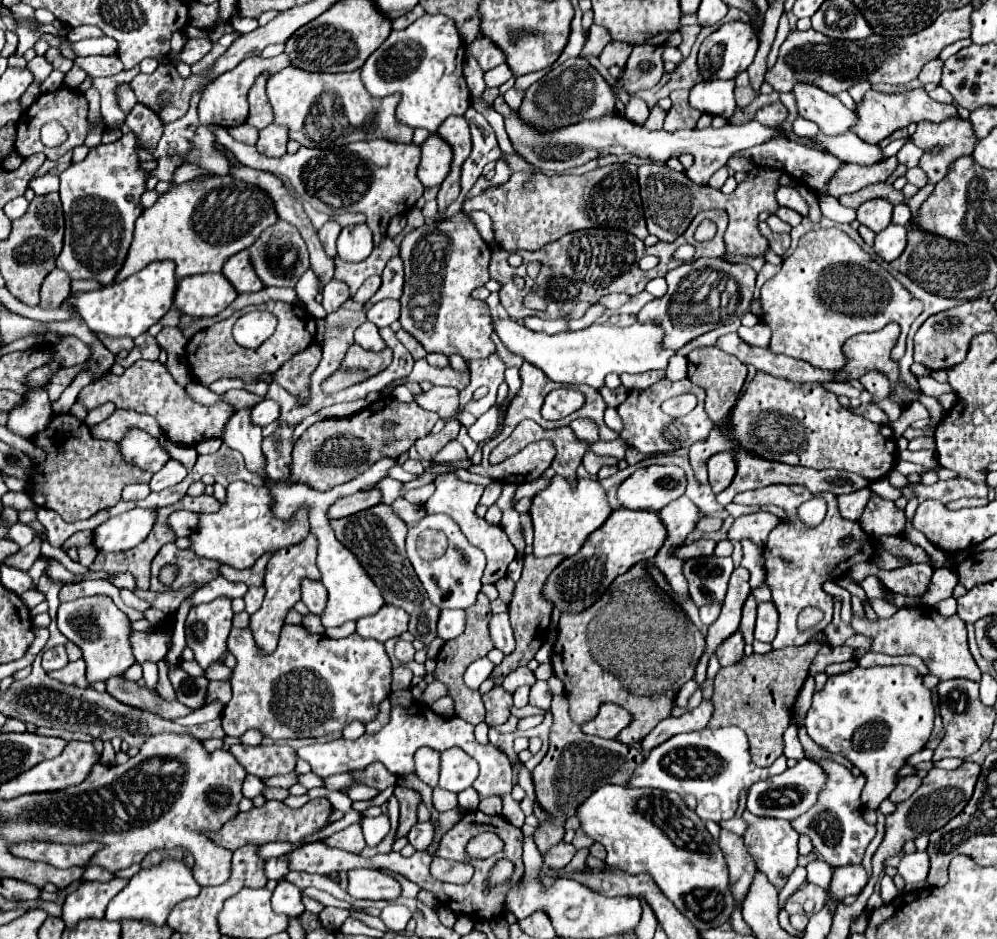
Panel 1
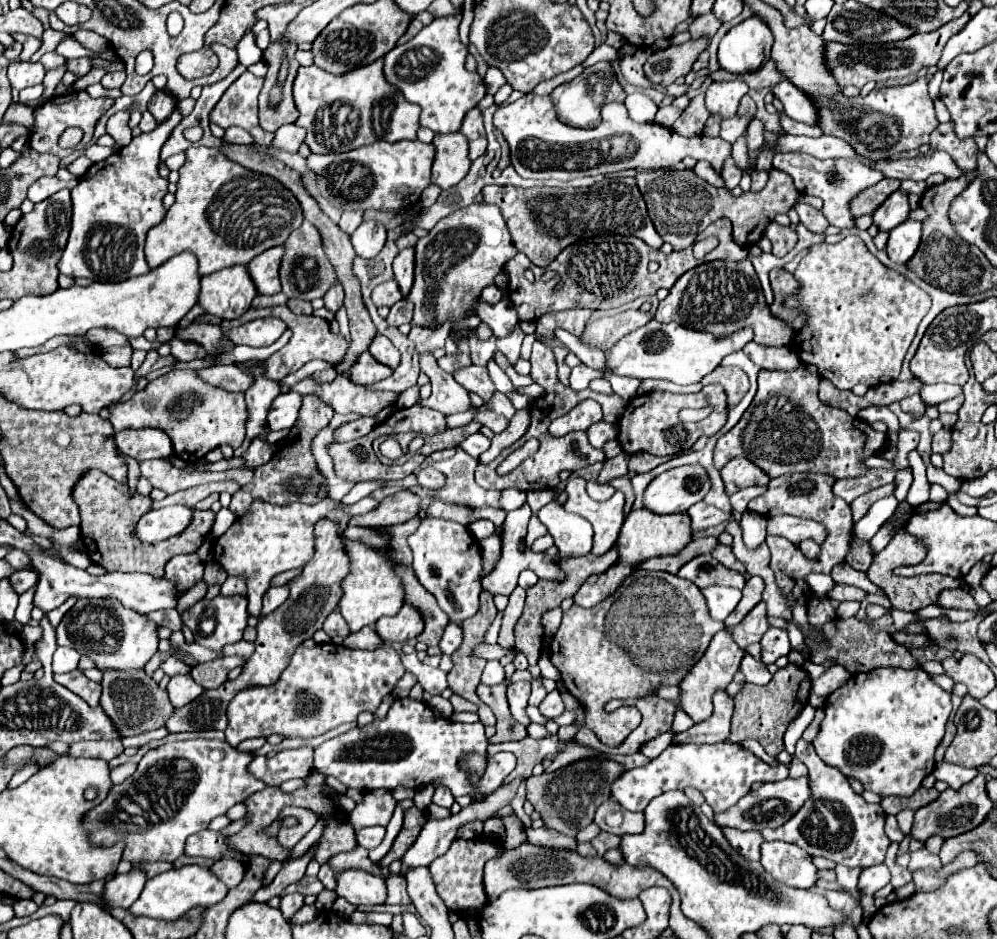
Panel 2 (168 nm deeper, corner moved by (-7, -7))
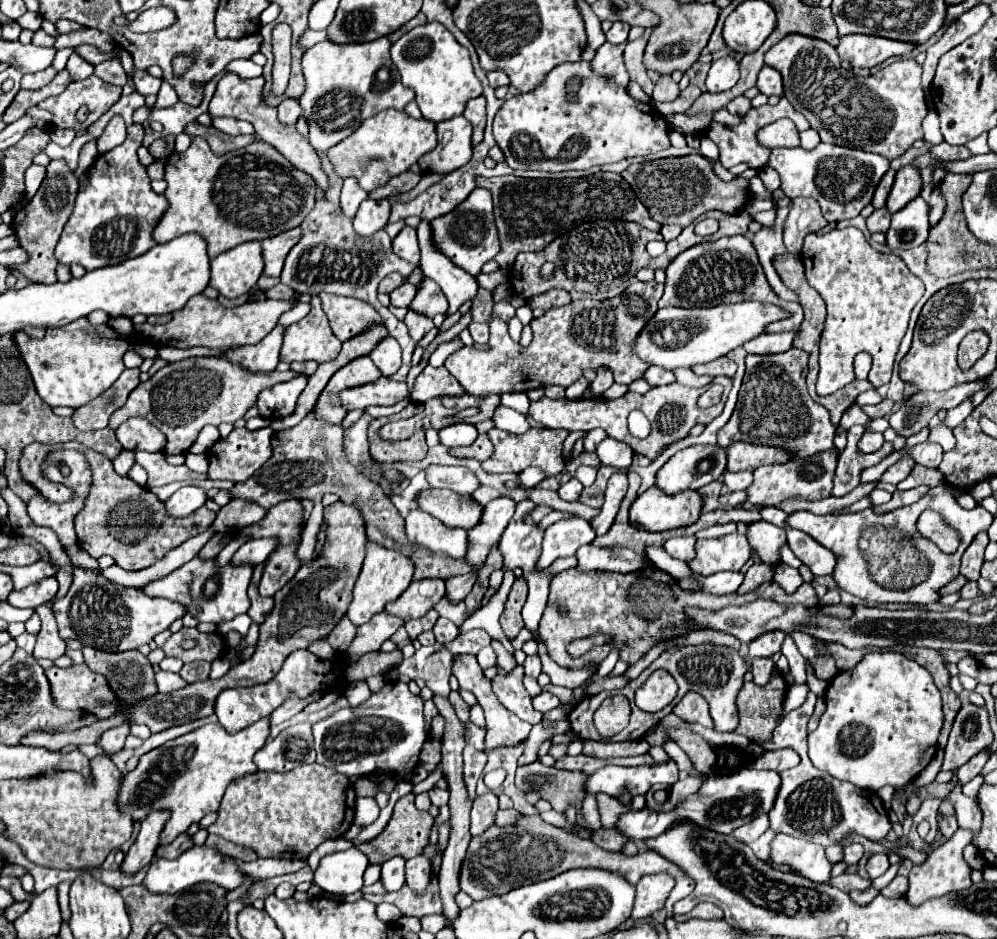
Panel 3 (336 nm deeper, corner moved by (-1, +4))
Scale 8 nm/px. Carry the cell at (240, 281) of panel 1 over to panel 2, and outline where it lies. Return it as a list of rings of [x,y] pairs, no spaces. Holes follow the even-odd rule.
[[[275,246],[269,248],[267,252],[255,256],[247,264],[247,272],[257,288],[257,294],[277,294],[281,292],[281,282],[279,282],[279,262],[283,256],[283,248]]]

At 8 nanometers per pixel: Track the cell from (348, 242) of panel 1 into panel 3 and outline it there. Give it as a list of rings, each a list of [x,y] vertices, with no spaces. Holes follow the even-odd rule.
[[[365,199],[353,219],[353,227],[359,235],[373,235],[375,231],[383,229],[389,221],[391,213],[391,203],[389,199]]]

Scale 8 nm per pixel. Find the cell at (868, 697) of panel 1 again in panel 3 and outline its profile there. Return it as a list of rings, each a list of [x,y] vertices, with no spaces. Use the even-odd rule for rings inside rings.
[[[869,651],[855,669],[837,673],[829,683],[825,703],[827,711],[821,715],[819,727],[809,733],[809,757],[817,769],[831,773],[835,779],[871,791],[885,785],[903,787],[929,765],[937,751],[937,739],[943,727],[941,693],[925,667],[897,651]]]

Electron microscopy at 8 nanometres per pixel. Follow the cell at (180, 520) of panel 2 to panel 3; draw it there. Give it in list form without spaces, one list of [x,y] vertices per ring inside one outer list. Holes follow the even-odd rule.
[[[187,485],[181,487],[177,493],[173,493],[173,497],[165,503],[165,507],[171,517],[187,517],[199,507],[203,507],[205,501],[207,501],[207,491],[203,487]]]

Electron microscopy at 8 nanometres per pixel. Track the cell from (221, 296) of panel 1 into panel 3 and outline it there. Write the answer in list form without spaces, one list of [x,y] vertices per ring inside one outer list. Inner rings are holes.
[[[241,243],[211,261],[211,287],[229,299],[245,295],[263,273],[261,243]]]

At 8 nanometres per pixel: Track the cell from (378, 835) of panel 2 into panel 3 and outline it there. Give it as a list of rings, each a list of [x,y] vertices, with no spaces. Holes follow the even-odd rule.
[[[357,797],[357,805],[355,805],[355,823],[357,823],[359,827],[371,825],[377,817],[379,817],[377,801],[371,799],[371,797]]]

